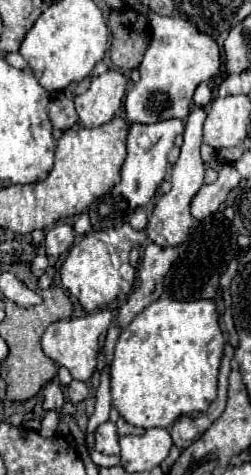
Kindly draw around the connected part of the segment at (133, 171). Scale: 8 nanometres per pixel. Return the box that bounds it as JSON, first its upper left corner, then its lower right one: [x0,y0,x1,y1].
[87,120,183,230]

